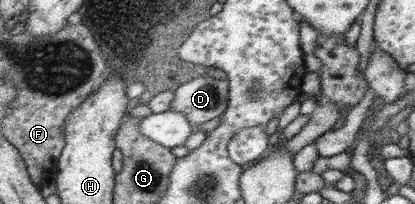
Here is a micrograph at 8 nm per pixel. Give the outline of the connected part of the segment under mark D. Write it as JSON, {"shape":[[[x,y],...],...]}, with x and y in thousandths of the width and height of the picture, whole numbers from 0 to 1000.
{"shape":[[[453,382],[419,446],[412,539],[446,559],[470,618],[535,569],[549,529],[554,417],[547,387]]]}

